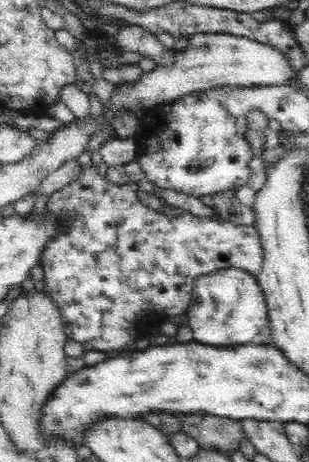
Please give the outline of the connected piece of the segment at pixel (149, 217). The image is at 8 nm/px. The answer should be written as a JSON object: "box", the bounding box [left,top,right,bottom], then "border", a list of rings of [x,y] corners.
{"box":[38,158,263,354],"border":[[[84,158],[81,167],[76,173],[76,179],[73,179],[65,187],[54,191],[49,199],[47,199],[45,218],[47,218],[47,224],[53,226],[54,236],[51,236],[41,248],[41,253],[38,255],[38,263],[41,264],[41,269],[44,273],[43,289],[41,292],[50,299],[50,302],[58,309],[58,313],[61,314],[66,337],[69,340],[81,343],[86,351],[95,349],[103,353],[118,354],[130,351],[139,338],[153,335],[162,321],[175,317],[175,315],[181,315],[185,311],[187,312],[193,297],[195,279],[225,269],[240,269],[256,277],[261,271],[263,254],[258,232],[253,228],[253,225],[235,226],[221,219],[203,219],[202,217],[195,217],[193,214],[191,214],[191,223],[177,223],[177,217],[175,219],[167,219],[167,215],[163,215],[163,213],[147,207],[145,203],[141,203],[137,182],[129,181],[123,185],[117,185],[115,182],[109,180],[107,178],[108,168],[105,162],[95,167],[95,165],[89,163]]]}

